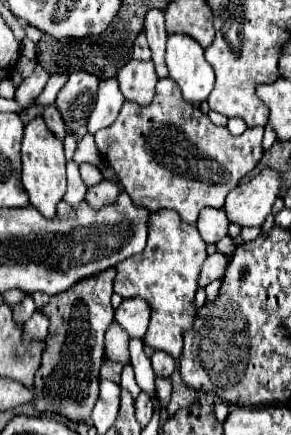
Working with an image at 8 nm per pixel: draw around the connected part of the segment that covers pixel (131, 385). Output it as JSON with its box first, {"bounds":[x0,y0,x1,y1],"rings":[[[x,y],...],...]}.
{"bounds":[121,365,141,399],"rings":[[[127,365],[127,367],[123,369],[123,375],[121,375],[121,387],[123,387],[133,399],[137,399],[139,393],[141,393],[141,389],[137,387],[137,383],[135,383],[135,379],[133,379],[133,369],[131,369],[131,365]]]}

